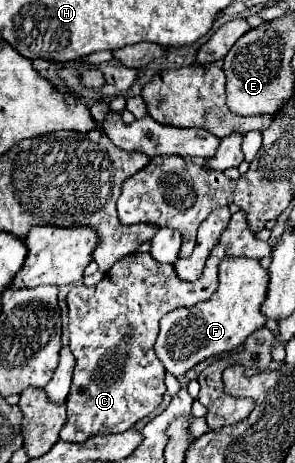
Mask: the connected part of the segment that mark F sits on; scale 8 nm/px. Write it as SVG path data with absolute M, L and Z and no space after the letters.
M230 257L220 263L220 285L216 293L198 305L178 307L166 313L160 321L160 333L154 345L156 355L164 363L166 371L174 377L186 375L200 361L228 353L242 345L248 335L264 327L266 317L260 315L260 305L266 299L266 269L260 261L246 257Z

